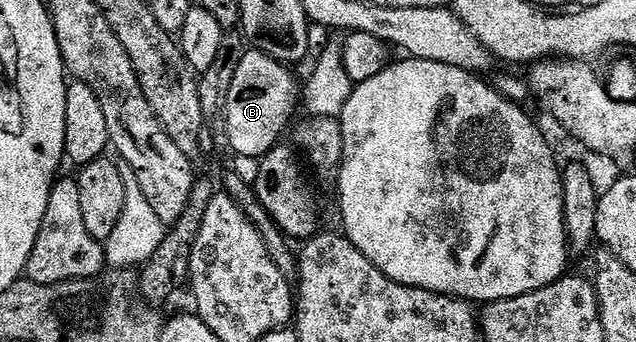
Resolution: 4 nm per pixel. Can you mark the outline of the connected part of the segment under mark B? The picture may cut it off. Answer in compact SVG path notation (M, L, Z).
M249 48L249 53L240 57L236 70L232 73L232 82L228 85L228 145L240 157L259 159L270 152L273 147L281 144L284 132L293 124L292 116L298 109L298 85L296 77L291 73L287 64L275 61L261 49Z

